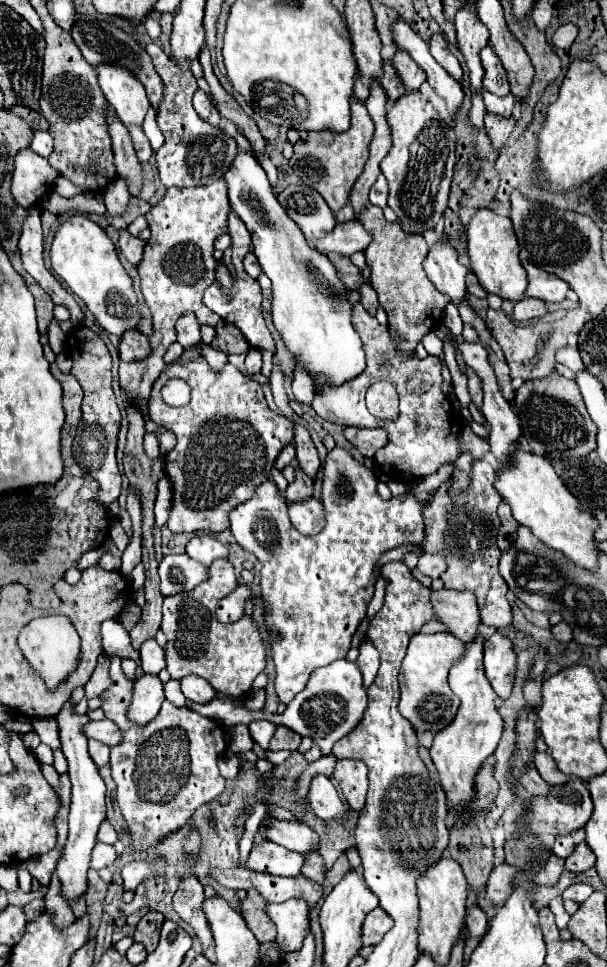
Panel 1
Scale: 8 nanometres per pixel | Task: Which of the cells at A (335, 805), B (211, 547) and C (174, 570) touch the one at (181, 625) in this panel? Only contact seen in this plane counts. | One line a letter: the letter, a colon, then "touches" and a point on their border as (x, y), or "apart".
A: apart
B: touches (216, 560)
C: touches (191, 589)

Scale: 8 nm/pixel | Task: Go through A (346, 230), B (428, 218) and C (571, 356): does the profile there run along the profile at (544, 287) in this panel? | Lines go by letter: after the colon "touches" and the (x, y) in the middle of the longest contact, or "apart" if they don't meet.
A: apart
B: apart
C: apart

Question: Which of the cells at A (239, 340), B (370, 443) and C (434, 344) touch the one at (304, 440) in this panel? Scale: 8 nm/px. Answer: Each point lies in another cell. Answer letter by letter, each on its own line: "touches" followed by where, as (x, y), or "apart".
A: apart
B: apart
C: apart

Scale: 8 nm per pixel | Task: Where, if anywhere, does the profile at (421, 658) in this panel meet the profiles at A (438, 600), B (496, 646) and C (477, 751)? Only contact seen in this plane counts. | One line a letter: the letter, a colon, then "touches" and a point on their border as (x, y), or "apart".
A: touches (455, 637)
B: apart
C: touches (452, 690)

